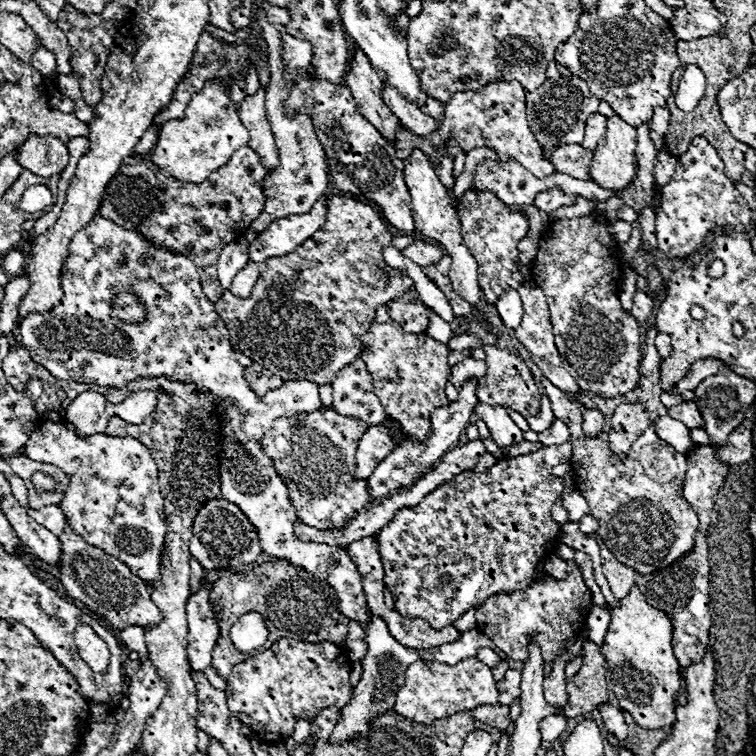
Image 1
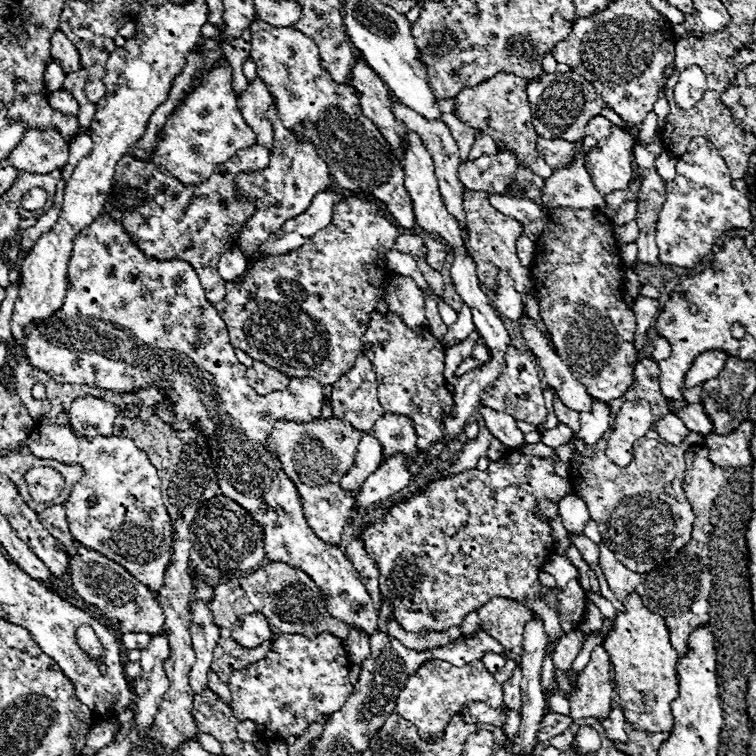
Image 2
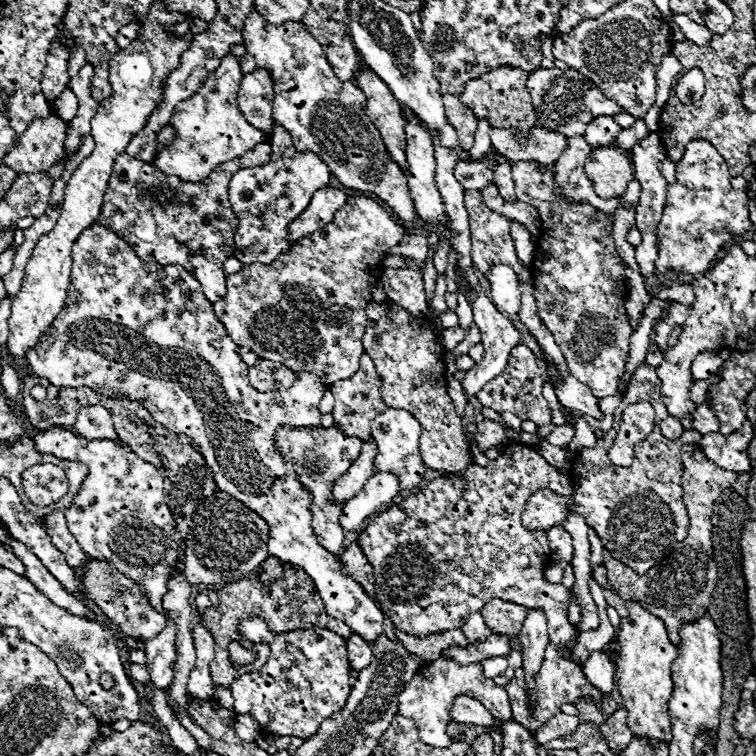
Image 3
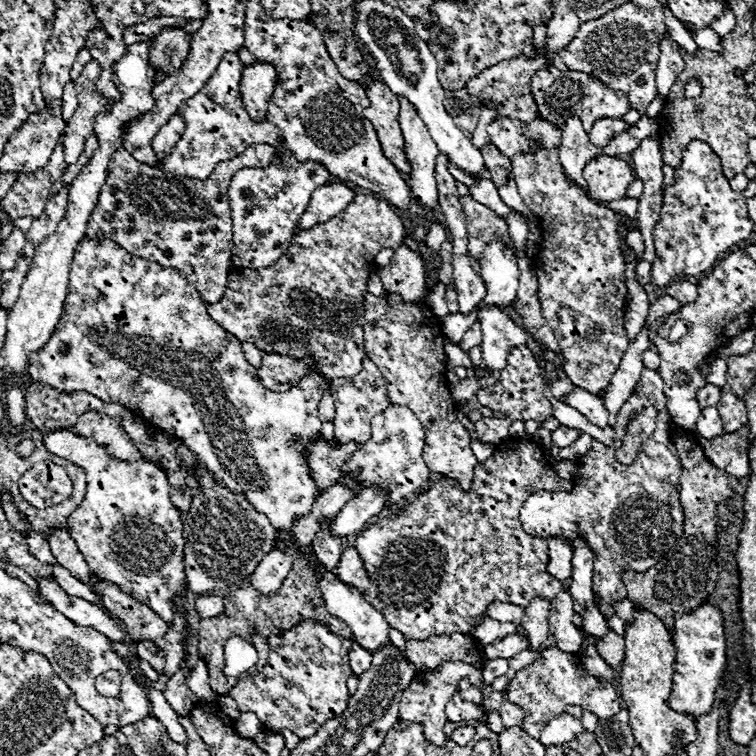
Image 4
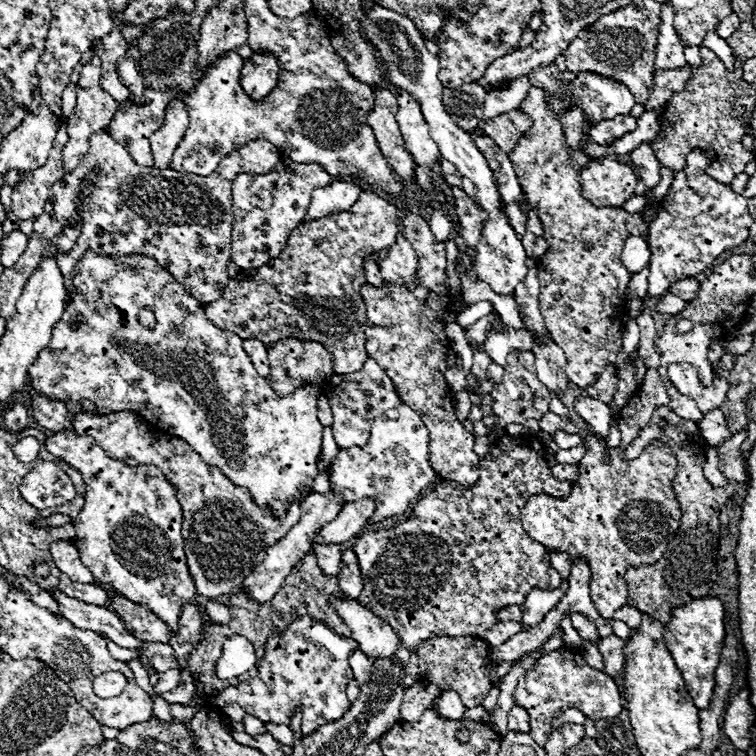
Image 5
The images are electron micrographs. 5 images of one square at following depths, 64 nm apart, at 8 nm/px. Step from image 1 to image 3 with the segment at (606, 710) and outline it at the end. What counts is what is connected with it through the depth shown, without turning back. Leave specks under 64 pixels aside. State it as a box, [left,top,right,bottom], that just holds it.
[600,708,632,754]

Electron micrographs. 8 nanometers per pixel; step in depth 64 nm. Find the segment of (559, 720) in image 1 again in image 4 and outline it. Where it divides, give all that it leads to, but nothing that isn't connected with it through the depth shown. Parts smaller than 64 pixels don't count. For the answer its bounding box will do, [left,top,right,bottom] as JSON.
[538,714,584,746]

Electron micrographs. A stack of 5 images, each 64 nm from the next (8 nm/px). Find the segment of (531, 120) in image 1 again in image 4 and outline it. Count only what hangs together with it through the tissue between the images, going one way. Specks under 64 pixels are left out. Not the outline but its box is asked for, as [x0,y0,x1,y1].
[530,66,630,128]

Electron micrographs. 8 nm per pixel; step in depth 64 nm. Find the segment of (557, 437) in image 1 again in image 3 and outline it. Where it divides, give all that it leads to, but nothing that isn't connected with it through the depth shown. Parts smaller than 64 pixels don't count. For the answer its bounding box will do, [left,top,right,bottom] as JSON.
[546,424,574,448]

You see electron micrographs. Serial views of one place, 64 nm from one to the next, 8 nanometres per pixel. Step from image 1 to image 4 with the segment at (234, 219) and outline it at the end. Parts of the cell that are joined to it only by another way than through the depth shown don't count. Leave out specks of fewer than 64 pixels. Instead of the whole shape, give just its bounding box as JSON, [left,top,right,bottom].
[90,144,274,304]

